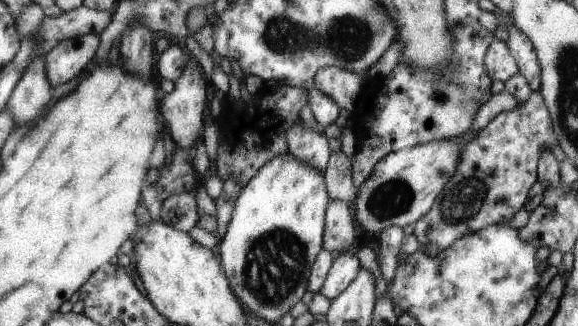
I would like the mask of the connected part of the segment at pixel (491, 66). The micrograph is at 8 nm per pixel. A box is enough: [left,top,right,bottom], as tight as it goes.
[484,40,520,83]

